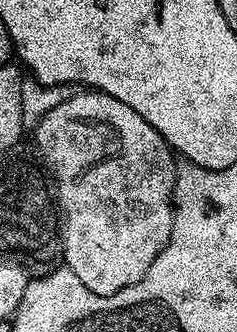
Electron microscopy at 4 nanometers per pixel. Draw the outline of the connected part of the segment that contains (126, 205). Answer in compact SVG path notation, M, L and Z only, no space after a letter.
M93 90L75 92L78 92L75 96L60 101L51 112L43 114L42 121L38 124L38 144L42 147L40 155L56 185L56 204L60 209L60 252L63 257L66 255L65 267L71 268L76 274L76 278L80 278L80 282L84 282L84 286L88 286L88 290L92 290L92 294L114 296L120 290L144 279L148 274L148 266L152 266L152 262L164 250L166 243L170 241L175 210L176 163L174 164L174 160L176 161L176 156L166 145L160 133L152 126L148 126L148 122L144 122L144 118L140 118L140 114L136 114L136 110L132 110L132 106L124 106L124 102L103 92Z

